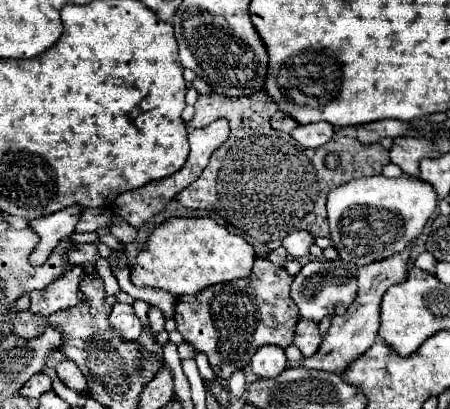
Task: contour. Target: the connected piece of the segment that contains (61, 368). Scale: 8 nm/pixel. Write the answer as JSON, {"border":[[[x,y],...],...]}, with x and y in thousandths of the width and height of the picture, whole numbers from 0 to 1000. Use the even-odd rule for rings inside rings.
{"border":[[[138,880],[124,890],[124,919],[138,929],[142,944],[160,949],[160,954],[173,954],[173,958],[187,958],[191,954],[191,924],[187,914],[173,905],[173,895],[156,880]]]}

